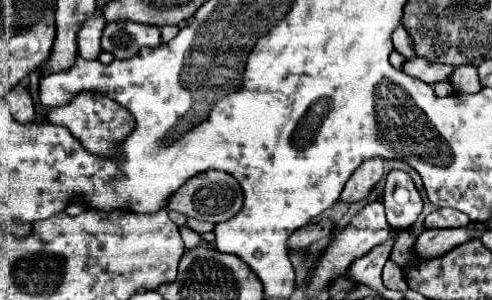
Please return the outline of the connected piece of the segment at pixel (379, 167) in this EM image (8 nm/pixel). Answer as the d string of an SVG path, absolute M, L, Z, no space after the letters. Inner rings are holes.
M375 158L375 160L365 160L365 164L361 164L357 168L357 172L351 174L351 178L347 180L343 192L341 192L341 200L345 202L357 202L361 198L365 198L369 194L369 190L383 178L383 160Z

